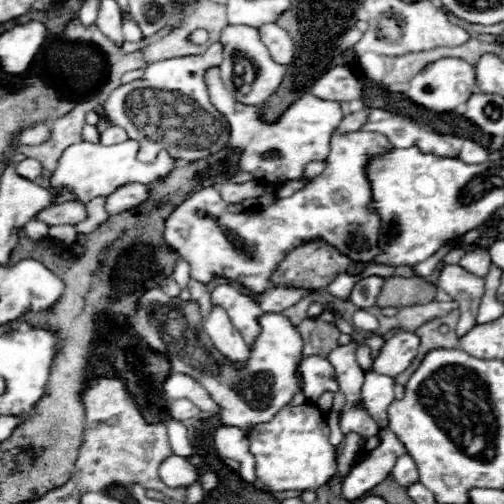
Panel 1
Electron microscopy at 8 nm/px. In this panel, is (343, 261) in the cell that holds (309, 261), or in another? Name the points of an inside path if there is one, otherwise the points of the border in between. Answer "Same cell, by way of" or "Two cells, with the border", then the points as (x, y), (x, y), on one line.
Same cell, by way of (326, 269)

